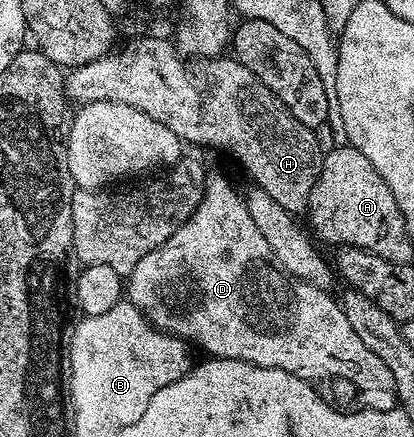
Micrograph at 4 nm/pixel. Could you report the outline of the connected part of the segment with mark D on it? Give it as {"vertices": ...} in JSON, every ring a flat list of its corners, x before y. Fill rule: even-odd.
{"vertices":[[210,177,207,178,206,192,196,209,196,213,192,213,192,217,188,222,180,225,176,229,176,233,172,233,172,237,168,237,168,241,164,241,164,245,152,249,152,253,140,257,136,269,132,269,125,280,124,291,128,296,129,302,142,310,142,314,150,320,152,326,157,327,160,331,166,331,170,335,175,335,177,339,185,339,187,343,193,345,197,350,199,347,200,350,207,351,205,353,207,356,216,359,239,359,257,367,279,367,285,371,295,373,323,371,326,375,335,375,338,379,347,379,352,386,359,387,362,391,393,392,394,378,392,377,392,369,388,369,388,365,384,365,384,361,380,361,380,357,376,357,376,353,372,353,372,349,368,349,368,345,364,345,364,341,360,341,360,336,353,331,348,317,344,317,344,309,341,302,335,296,333,299,329,290,312,285,303,279,296,279,292,275,287,275,274,262,273,258,274,254,268,245,268,241,264,241,264,233,260,233,260,229,256,229,256,221,252,221,252,213,248,213,248,205,245,198,241,194,237,195,234,192,234,187,228,180]]}

